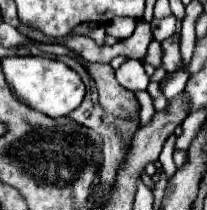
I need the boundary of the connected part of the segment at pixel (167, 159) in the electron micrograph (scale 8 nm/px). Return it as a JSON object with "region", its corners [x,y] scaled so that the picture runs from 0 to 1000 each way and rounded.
{"region":[[[831,638],[812,667],[802,667],[802,686],[792,686],[792,705],[783,705],[783,724],[773,724],[773,771],[783,771],[783,800],[792,800],[792,819],[812,829],[812,848],[850,819],[850,781],[841,781],[841,676],[850,676],[850,648]]]}

